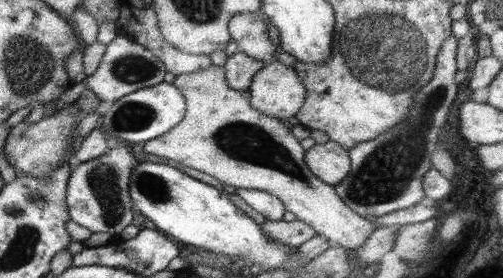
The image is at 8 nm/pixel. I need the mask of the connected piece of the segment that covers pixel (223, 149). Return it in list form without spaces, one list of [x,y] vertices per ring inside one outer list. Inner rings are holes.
[[[211,64],[198,72],[177,75],[172,84],[185,98],[185,115],[167,133],[142,142],[144,153],[164,157],[195,171],[207,173],[209,177],[215,177],[223,185],[230,185],[236,189],[254,189],[274,195],[297,220],[310,225],[317,235],[329,240],[332,245],[342,247],[346,252],[355,251],[364,243],[373,231],[371,218],[361,217],[351,211],[339,199],[333,186],[323,183],[307,169],[303,161],[305,150],[301,148],[299,141],[277,118],[253,109],[248,90],[239,91],[227,87],[223,66]]]

